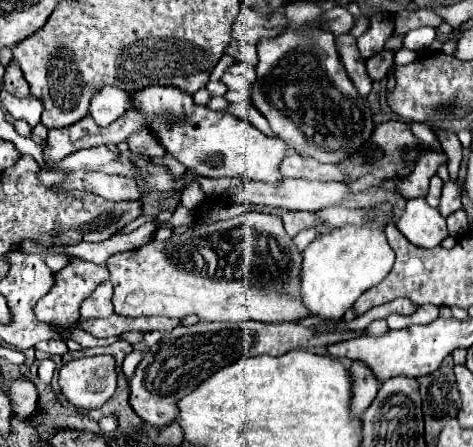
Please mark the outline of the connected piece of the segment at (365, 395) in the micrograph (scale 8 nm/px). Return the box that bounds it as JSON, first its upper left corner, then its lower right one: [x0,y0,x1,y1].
[349,360,379,414]

